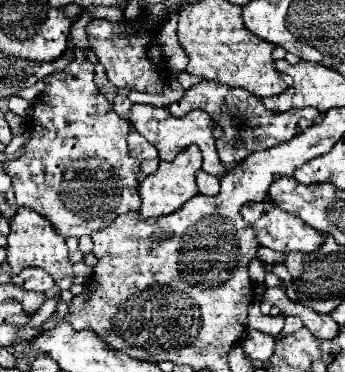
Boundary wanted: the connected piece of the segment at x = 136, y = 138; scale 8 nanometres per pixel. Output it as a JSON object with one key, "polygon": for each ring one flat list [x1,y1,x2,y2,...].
{"polygon":[[130,129,130,135,128,135,128,155,130,157,136,157,136,159,158,159,158,151,152,143,148,143,144,139,144,135,136,133,134,129]]}

